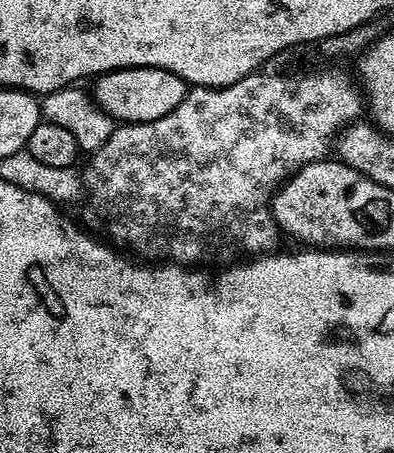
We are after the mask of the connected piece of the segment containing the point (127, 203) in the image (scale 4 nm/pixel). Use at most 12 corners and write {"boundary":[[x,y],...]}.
{"boundary":[[249,73],[122,123],[84,169],[142,259],[270,251],[272,194],[364,113]]}

